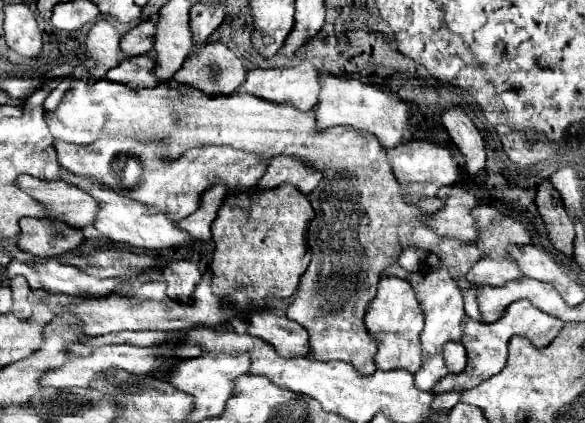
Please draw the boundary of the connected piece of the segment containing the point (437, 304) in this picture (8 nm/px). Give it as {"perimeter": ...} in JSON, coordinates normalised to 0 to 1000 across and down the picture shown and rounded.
{"perimeter":[[[670,624],[663,629],[663,638],[656,638],[653,652],[680,652],[691,657],[704,671],[711,704],[718,714],[718,728],[728,747],[728,771],[718,790],[718,809],[721,809],[721,837],[725,837],[725,856],[718,879],[711,879],[711,913],[718,922],[732,922],[738,927],[738,917],[762,889],[769,889],[773,879],[762,870],[759,856],[759,818],[766,809],[790,809],[790,757],[797,747],[793,738],[793,700],[790,700],[790,681],[783,676],[779,657],[773,652],[773,643],[766,638],[762,624],[752,624],[745,638],[715,638],[715,643],[694,643],[684,624]]]}

